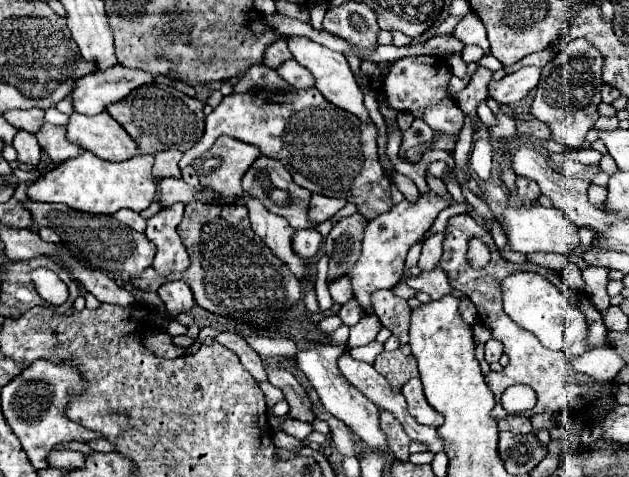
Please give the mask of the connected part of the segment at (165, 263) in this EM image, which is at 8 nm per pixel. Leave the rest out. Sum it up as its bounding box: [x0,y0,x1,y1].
[145,204,189,276]

